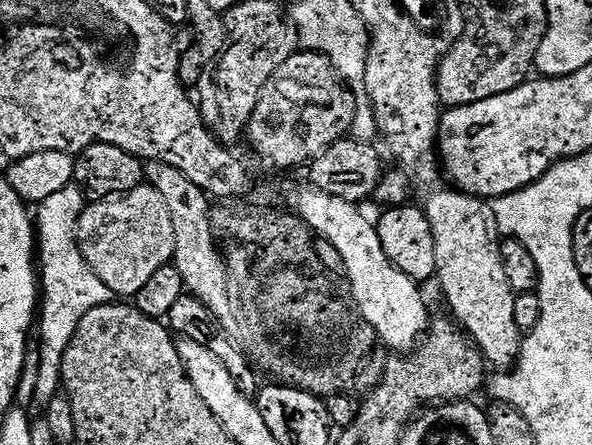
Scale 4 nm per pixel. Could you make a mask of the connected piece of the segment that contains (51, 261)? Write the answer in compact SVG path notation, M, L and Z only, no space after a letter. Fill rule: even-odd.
M71 184L60 188L60 192L52 192L48 200L36 206L36 262L40 267L40 321L36 334L40 339L40 376L33 405L42 412L60 394L64 352L80 320L92 312L92 308L111 305L116 298L108 284L104 284L104 280L92 272L78 247L78 221L87 205L88 199L81 188Z

